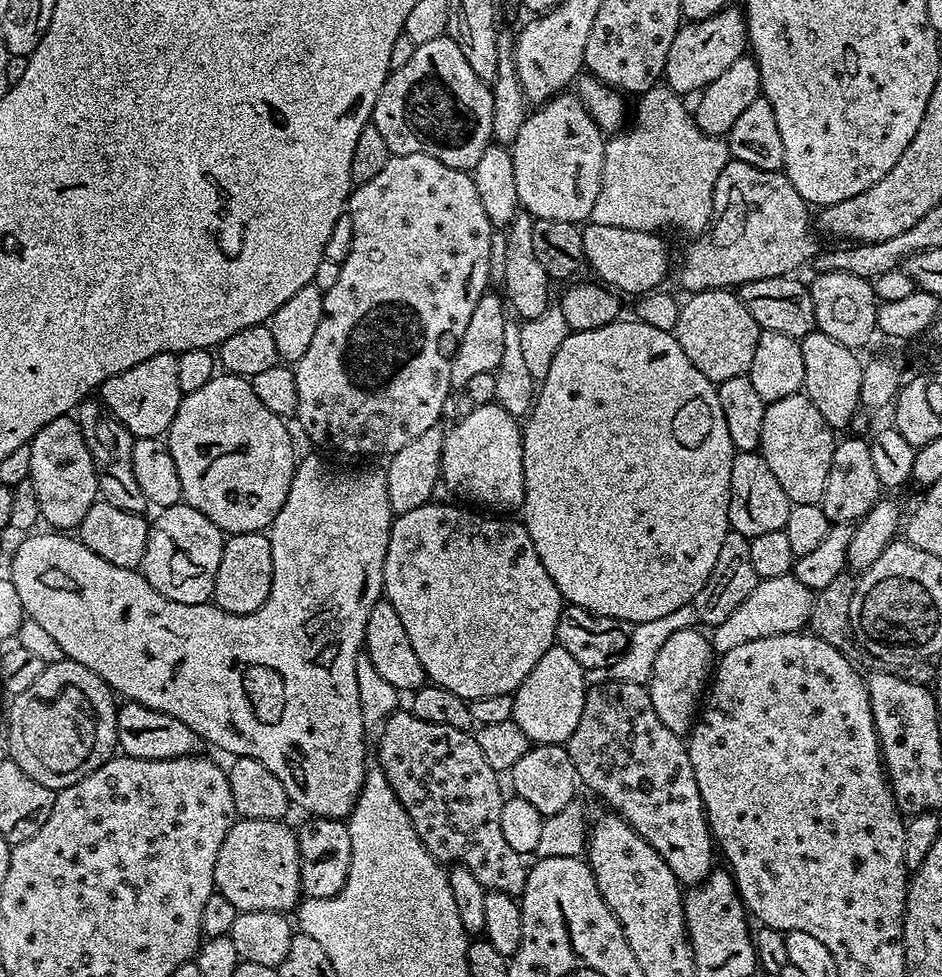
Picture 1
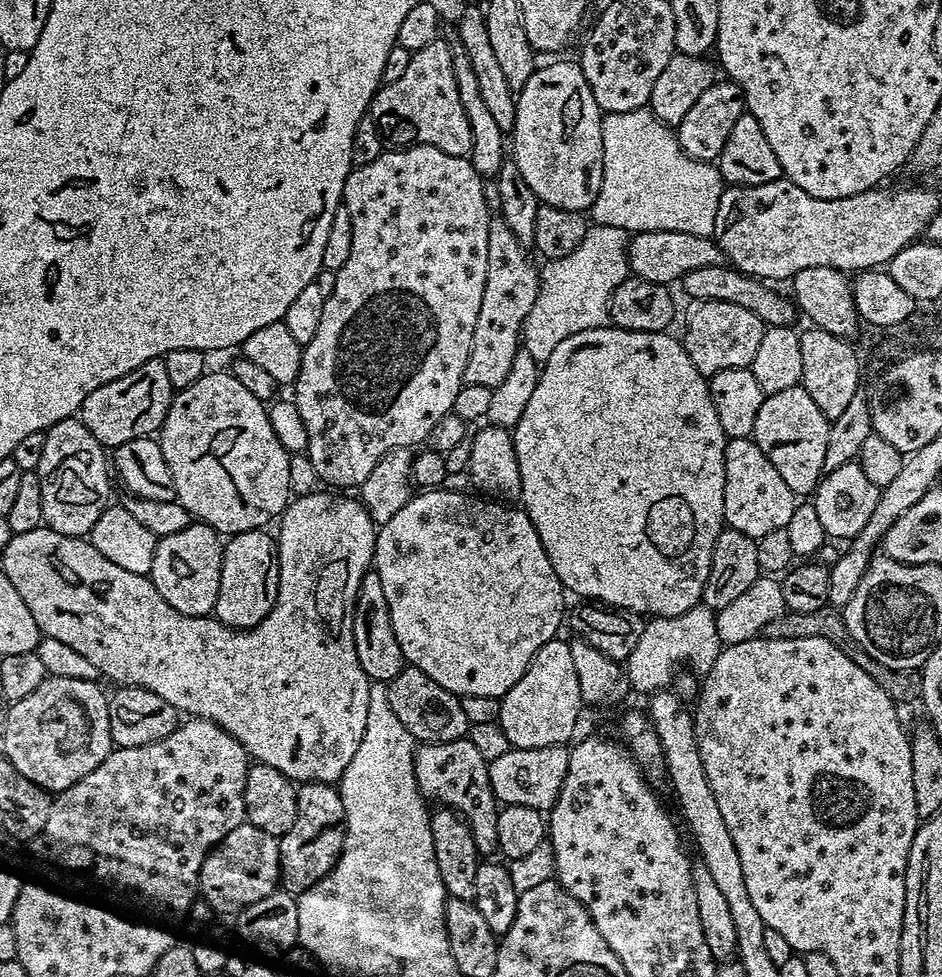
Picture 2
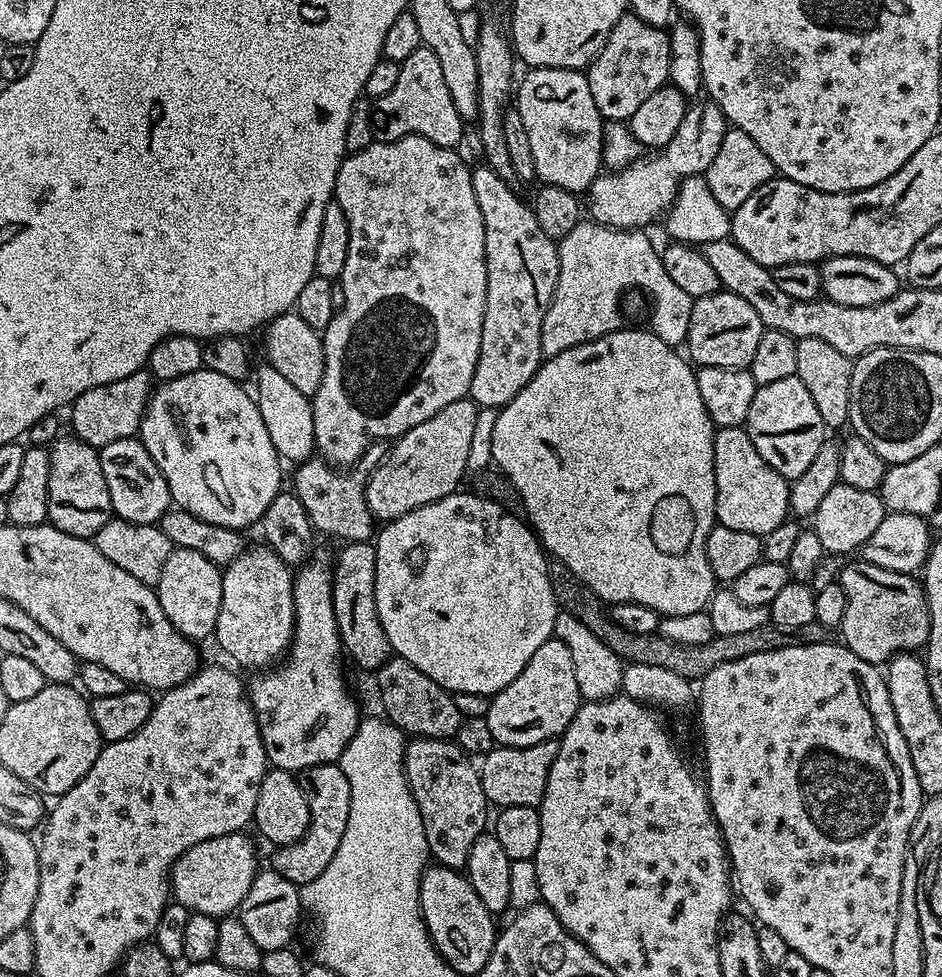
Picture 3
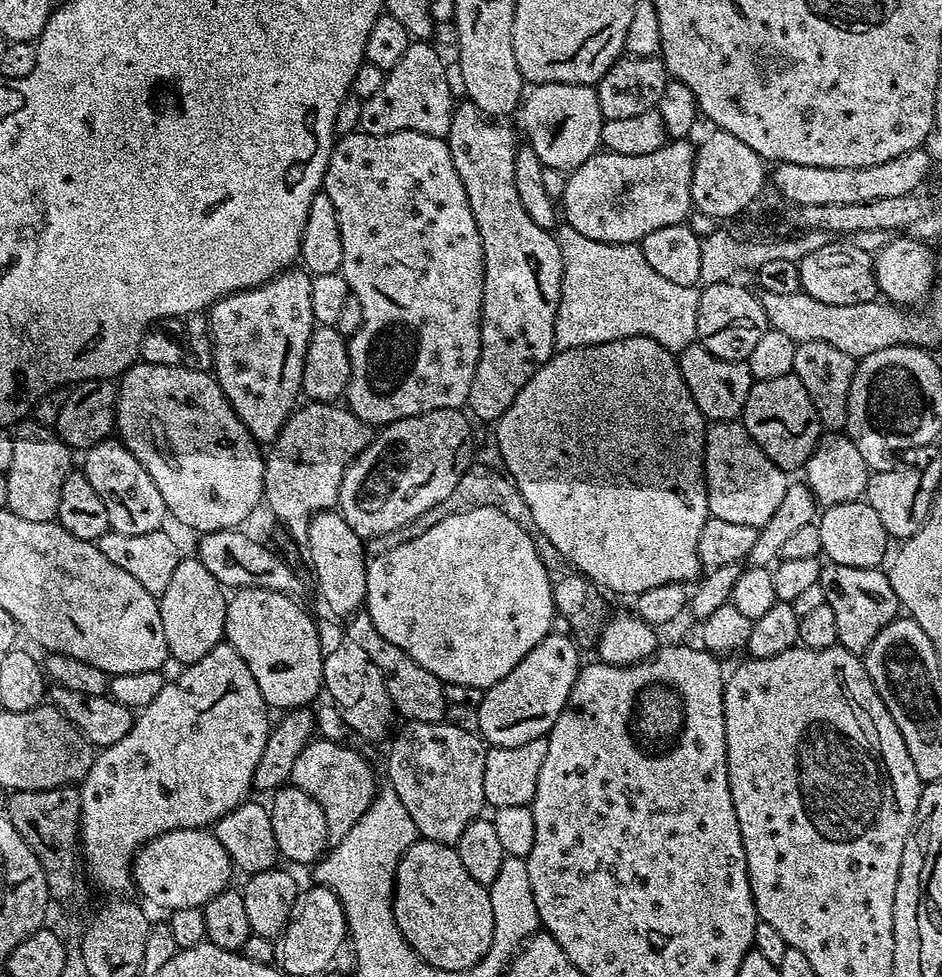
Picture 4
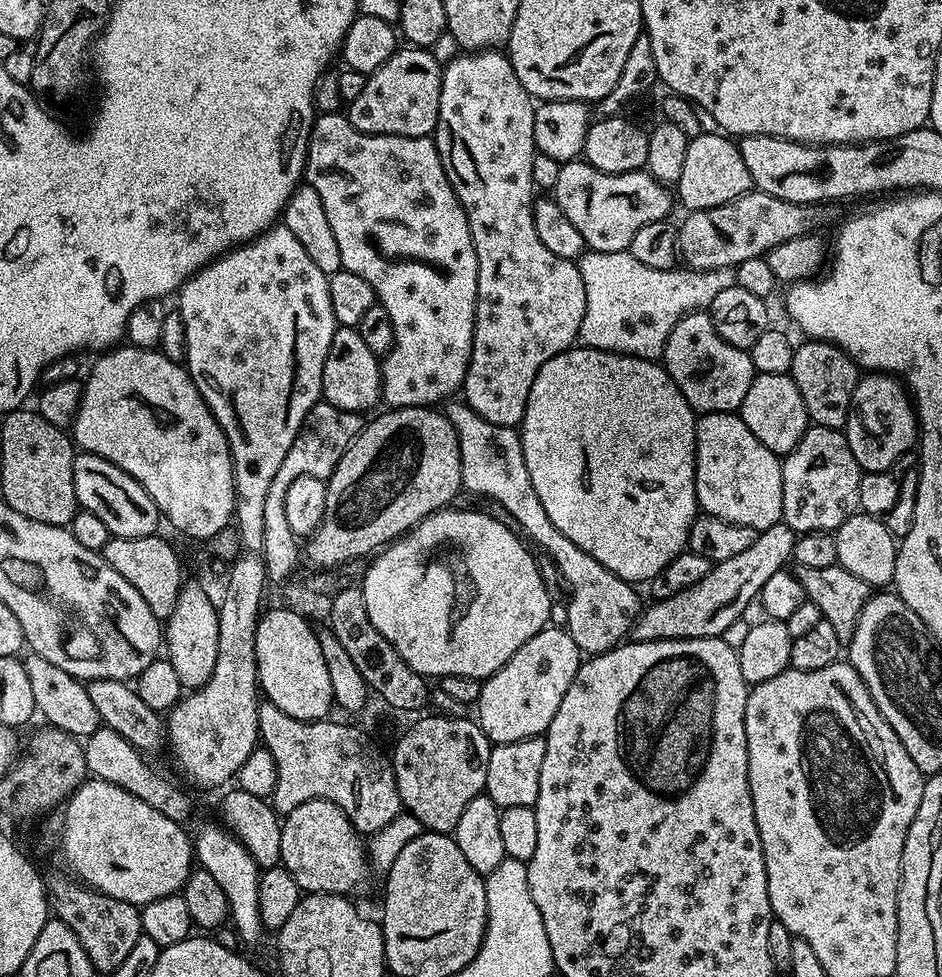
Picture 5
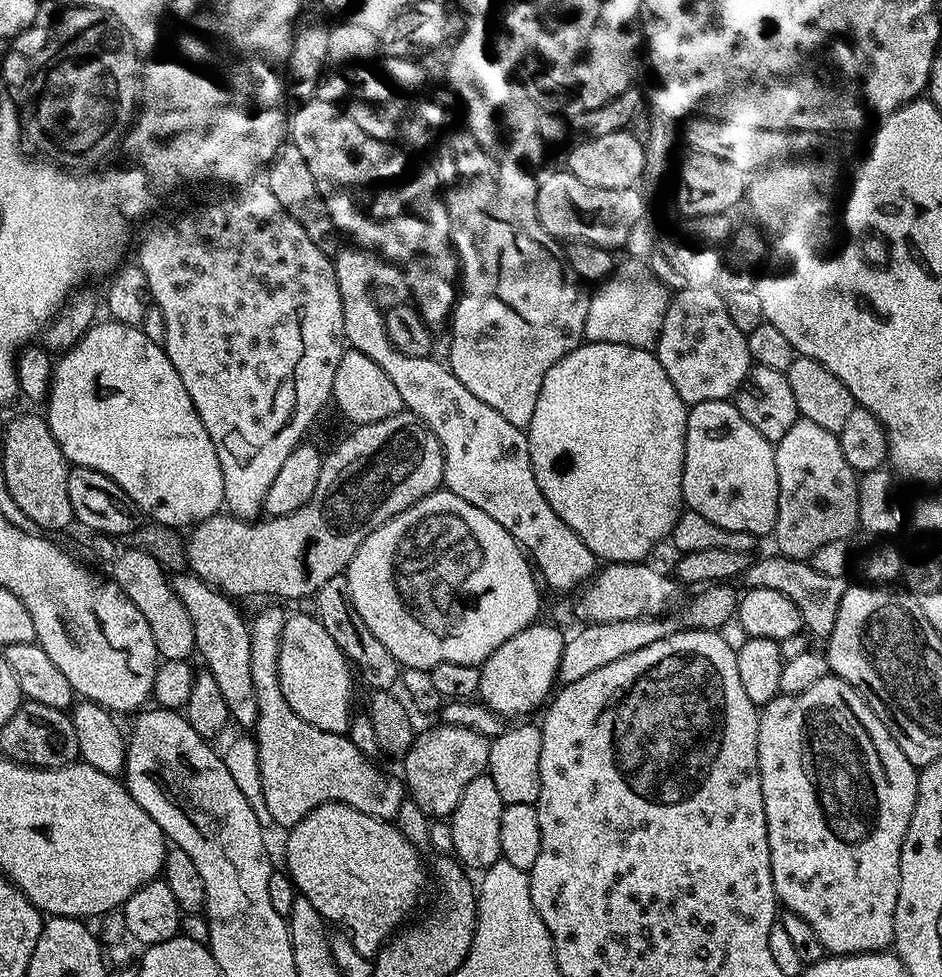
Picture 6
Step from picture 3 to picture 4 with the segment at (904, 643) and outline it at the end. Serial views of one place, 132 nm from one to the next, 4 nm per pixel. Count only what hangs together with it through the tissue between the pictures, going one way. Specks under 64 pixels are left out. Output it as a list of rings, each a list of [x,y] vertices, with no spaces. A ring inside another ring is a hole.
[[[828,562],[821,567],[818,588],[824,591],[823,603],[834,610],[839,647],[857,654],[867,652],[877,634],[902,612],[900,599],[894,592],[894,586],[890,586],[887,571],[880,568],[855,568]]]

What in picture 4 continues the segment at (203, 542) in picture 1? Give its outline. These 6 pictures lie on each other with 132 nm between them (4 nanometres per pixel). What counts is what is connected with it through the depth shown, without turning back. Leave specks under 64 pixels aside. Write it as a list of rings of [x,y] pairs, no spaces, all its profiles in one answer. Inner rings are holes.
[[[182,558],[178,562],[170,583],[158,598],[162,634],[166,634],[168,655],[173,661],[177,660],[180,666],[198,662],[198,658],[206,658],[206,654],[224,640],[228,601],[224,585],[210,574],[210,570],[206,570],[206,566],[202,566],[200,560]]]

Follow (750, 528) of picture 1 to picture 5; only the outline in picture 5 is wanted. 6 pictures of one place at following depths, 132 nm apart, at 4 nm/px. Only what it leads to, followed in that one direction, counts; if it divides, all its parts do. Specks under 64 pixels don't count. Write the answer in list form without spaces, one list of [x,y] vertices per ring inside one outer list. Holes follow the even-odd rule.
[[[706,412],[696,421],[696,502],[701,513],[722,518],[738,526],[750,526],[757,532],[781,523],[782,470],[781,457],[775,456],[734,412]]]

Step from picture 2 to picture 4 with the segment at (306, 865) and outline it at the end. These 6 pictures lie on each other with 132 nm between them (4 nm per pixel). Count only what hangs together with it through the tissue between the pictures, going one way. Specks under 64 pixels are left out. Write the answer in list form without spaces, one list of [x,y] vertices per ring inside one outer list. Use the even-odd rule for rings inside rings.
[[[309,740],[294,762],[290,780],[295,787],[310,794],[318,806],[322,806],[328,823],[328,839],[332,842],[346,838],[346,834],[354,830],[354,826],[374,802],[378,791],[376,772],[368,765],[367,758],[336,740]]]

